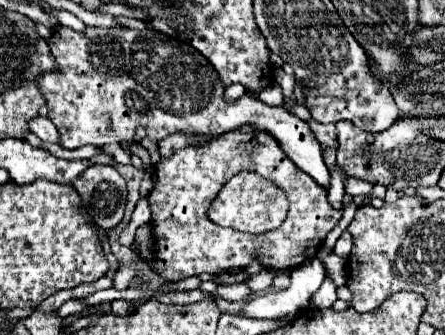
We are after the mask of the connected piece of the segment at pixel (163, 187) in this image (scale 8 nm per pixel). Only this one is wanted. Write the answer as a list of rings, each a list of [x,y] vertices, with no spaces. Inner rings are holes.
[[[251,127],[229,131],[209,141],[209,145],[203,145],[203,147],[187,147],[187,149],[175,151],[169,159],[161,159],[155,165],[155,175],[157,175],[157,181],[153,191],[149,193],[149,207],[151,207],[153,225],[155,225],[155,237],[157,237],[157,247],[155,247],[157,263],[153,265],[153,269],[167,281],[181,281],[201,273],[215,273],[215,275],[229,273],[229,271],[251,265],[255,259],[263,267],[273,267],[273,269],[299,267],[305,259],[313,259],[319,253],[327,233],[333,227],[337,227],[343,215],[343,209],[335,209],[329,203],[327,189],[315,183],[315,179],[305,175],[301,169],[297,169],[291,163],[291,159],[287,159],[287,155],[281,151],[281,147],[273,141],[271,135],[255,131]],[[239,171],[255,171],[285,191],[289,199],[289,213],[279,229],[273,229],[261,235],[251,235],[251,233],[241,233],[235,229],[213,225],[213,221],[207,219],[209,205],[217,197],[217,187],[223,187],[223,183],[227,183]]]

